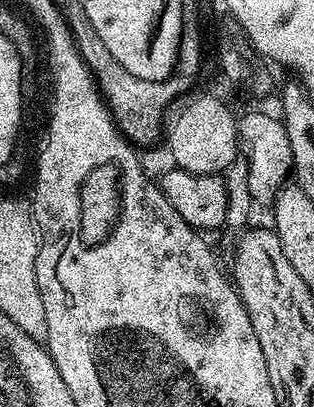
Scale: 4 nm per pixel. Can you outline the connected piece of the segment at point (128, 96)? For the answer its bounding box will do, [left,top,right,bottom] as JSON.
[73,25,198,147]

